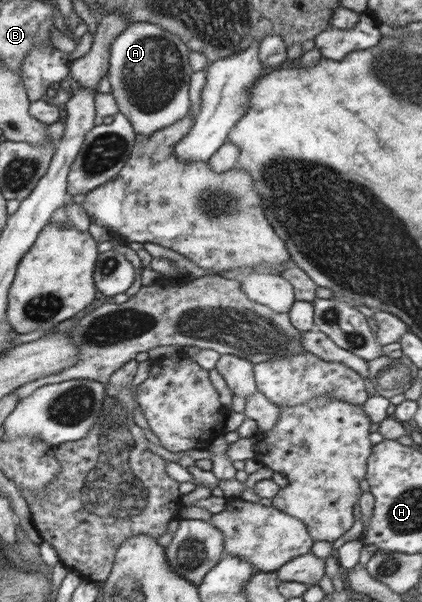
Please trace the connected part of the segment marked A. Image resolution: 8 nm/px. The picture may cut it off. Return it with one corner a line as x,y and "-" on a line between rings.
128,23
127,28
110,46
110,67
108,70
111,94
117,103
119,112
131,122
135,134
151,138
157,130
163,130
173,122
179,122
190,113
189,82
194,73
188,56
190,48
176,34
153,23

